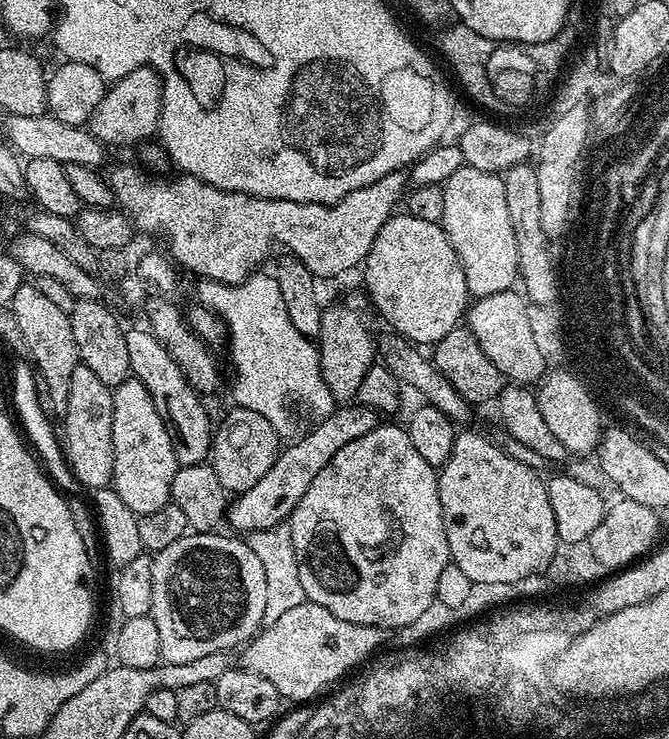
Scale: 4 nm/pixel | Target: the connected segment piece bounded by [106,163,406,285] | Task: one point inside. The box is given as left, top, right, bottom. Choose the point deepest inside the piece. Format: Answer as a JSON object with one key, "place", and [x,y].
{"place":[223,236]}

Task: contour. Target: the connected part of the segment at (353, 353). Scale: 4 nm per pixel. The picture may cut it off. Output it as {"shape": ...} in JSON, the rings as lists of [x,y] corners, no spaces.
{"shape":[[[363,295],[348,296],[341,304],[332,304],[323,309],[321,314],[318,351],[320,353],[320,369],[322,378],[337,402],[355,401],[358,386],[362,386],[362,378],[366,378],[366,370],[377,359],[377,341],[372,338],[368,329],[368,316],[364,313],[366,300]]]}

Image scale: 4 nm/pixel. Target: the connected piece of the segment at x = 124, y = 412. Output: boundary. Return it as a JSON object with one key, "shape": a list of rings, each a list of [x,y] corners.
{"shape":[[[130,378],[122,382],[122,386],[113,388],[112,405],[114,466],[110,486],[137,516],[150,514],[150,510],[158,510],[172,499],[172,483],[178,467],[172,433],[168,431],[162,414],[158,414],[158,406],[154,406],[150,390],[146,390],[146,386],[138,379]]]}

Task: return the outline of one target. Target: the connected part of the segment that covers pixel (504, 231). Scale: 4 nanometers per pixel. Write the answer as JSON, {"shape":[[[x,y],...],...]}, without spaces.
{"shape":[[[465,166],[454,170],[454,174],[450,174],[450,178],[442,187],[446,200],[442,227],[456,252],[456,257],[460,260],[469,297],[479,298],[509,291],[515,285],[512,283],[517,283],[520,267],[518,246],[514,242],[514,226],[510,226],[510,210],[506,210],[506,190],[503,179],[495,172],[483,172]]]}

